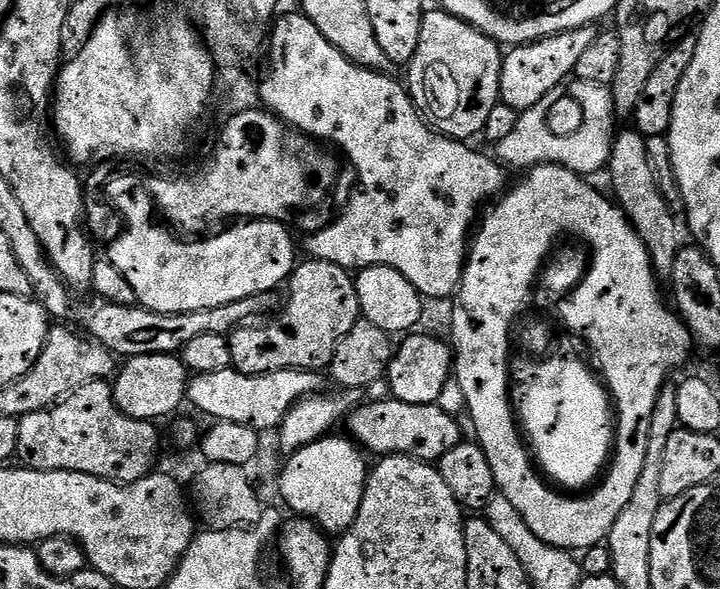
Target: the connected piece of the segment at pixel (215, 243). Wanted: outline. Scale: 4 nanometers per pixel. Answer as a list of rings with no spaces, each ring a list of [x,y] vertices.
[[[116,176],[108,184],[108,196],[106,196],[107,203],[111,204],[121,217],[126,221],[123,225],[120,237],[113,240],[106,248],[106,259],[114,262],[114,267],[125,276],[126,282],[130,282],[130,287],[134,290],[136,295],[136,304],[142,308],[149,308],[152,312],[158,314],[186,314],[194,310],[210,310],[218,306],[226,306],[230,302],[238,302],[245,300],[251,296],[257,296],[263,292],[276,292],[280,287],[291,277],[293,268],[298,263],[296,257],[296,244],[292,241],[292,236],[288,233],[289,225],[278,220],[245,220],[243,222],[233,223],[231,226],[225,227],[223,230],[217,231],[215,234],[209,235],[207,238],[181,238],[175,231],[169,230],[163,223],[155,224],[152,221],[152,212],[154,216],[154,197],[147,187],[144,188],[132,176]]]

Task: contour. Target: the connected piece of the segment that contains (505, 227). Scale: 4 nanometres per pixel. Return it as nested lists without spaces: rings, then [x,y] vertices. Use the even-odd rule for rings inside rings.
[[[539,164],[536,168],[527,169],[521,176],[524,177],[513,188],[511,185],[483,213],[470,240],[464,273],[453,299],[454,314],[450,347],[454,353],[454,378],[458,382],[458,386],[462,386],[462,394],[466,394],[466,402],[468,403],[466,412],[467,415],[472,415],[472,424],[476,427],[477,437],[475,436],[475,439],[486,454],[486,458],[490,458],[490,470],[494,470],[497,489],[506,498],[510,498],[510,506],[514,506],[514,510],[518,510],[518,514],[522,514],[526,526],[530,526],[530,530],[535,536],[542,538],[542,542],[555,548],[587,550],[596,545],[603,545],[607,541],[608,531],[614,526],[618,514],[622,514],[622,510],[626,510],[626,502],[630,502],[630,494],[634,494],[634,486],[638,486],[638,474],[642,474],[642,462],[646,462],[646,442],[650,430],[650,418],[654,414],[658,394],[666,387],[667,380],[664,379],[667,378],[668,372],[682,367],[687,362],[688,355],[694,352],[694,345],[692,335],[689,334],[684,321],[670,307],[666,296],[666,301],[664,301],[664,296],[660,293],[659,282],[661,283],[661,281],[658,279],[656,269],[652,267],[650,254],[646,250],[642,238],[638,238],[638,234],[632,229],[631,222],[620,207],[613,203],[607,195],[604,197],[585,177],[557,164]],[[563,232],[568,236],[581,236],[592,247],[592,265],[589,266],[584,281],[577,288],[570,289],[568,293],[562,290],[558,296],[554,297],[549,294],[550,278],[558,266],[560,251],[568,244],[567,238],[560,236]],[[535,316],[536,325],[529,330],[524,344],[520,344],[520,340],[516,336],[522,335],[524,328],[516,323],[519,320],[532,320]],[[552,344],[558,344],[562,354],[568,356],[568,360],[570,360],[568,366],[564,366],[564,362],[556,358]],[[616,408],[620,408],[620,434],[618,434],[620,440],[608,438],[606,414],[614,418]]]

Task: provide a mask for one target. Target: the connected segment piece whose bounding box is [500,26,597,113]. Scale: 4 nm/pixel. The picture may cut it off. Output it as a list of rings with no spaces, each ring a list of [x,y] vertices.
[[[589,26],[575,28],[557,36],[547,36],[532,44],[521,44],[511,49],[512,53],[504,56],[504,65],[500,71],[500,99],[508,107],[515,108],[518,113],[530,106],[538,106],[542,98],[550,94],[550,90],[560,88],[567,76],[576,71],[582,53],[594,42],[597,29]]]

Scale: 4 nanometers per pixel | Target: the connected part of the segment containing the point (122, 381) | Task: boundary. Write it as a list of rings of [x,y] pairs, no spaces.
[[[142,354],[129,356],[119,365],[111,381],[114,402],[126,414],[135,420],[159,421],[159,416],[168,416],[185,403],[188,395],[190,373],[179,355]]]

